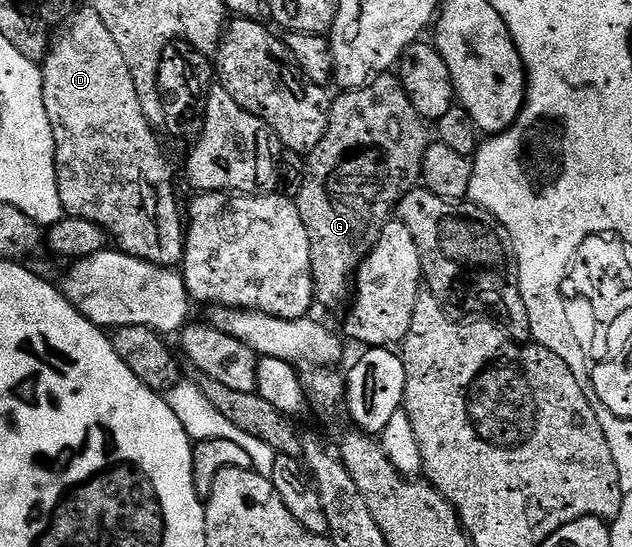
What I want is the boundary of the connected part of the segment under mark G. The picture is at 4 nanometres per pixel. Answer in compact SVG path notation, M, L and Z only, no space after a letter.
M380 75L371 78L368 85L363 85L360 89L349 89L338 94L331 103L331 118L329 127L325 131L325 139L317 143L317 147L309 154L305 161L303 170L303 186L297 194L297 204L301 211L301 223L305 223L305 231L309 231L309 247L311 248L311 270L313 271L313 283L315 284L315 299L321 306L339 305L343 301L343 296L348 296L349 286L352 284L355 271L360 263L373 251L373 247L381 239L381 231L386 227L387 222L392 220L396 212L399 200L403 198L410 189L416 188L420 184L423 176L423 160L425 151L429 144L427 138L428 122L424 121L421 115L409 103L409 95L405 95L405 87L399 82L398 76Z

